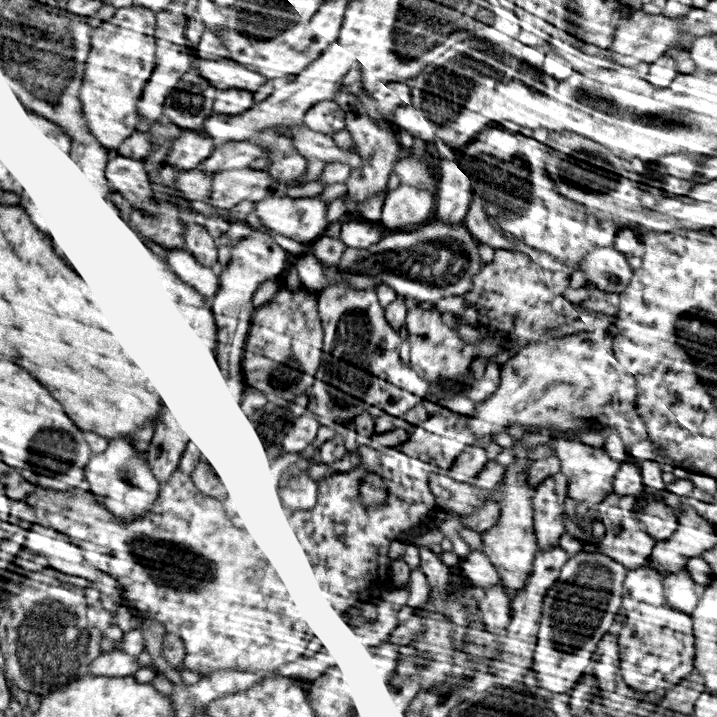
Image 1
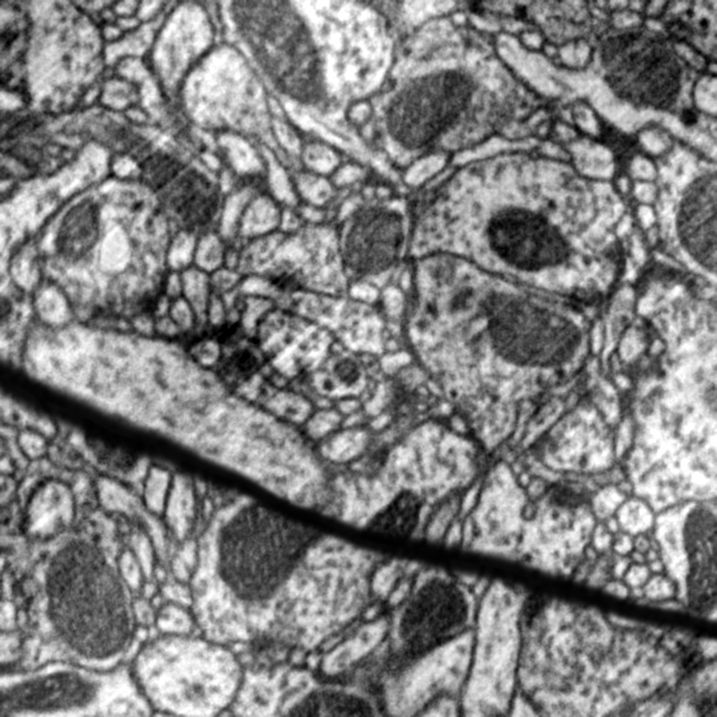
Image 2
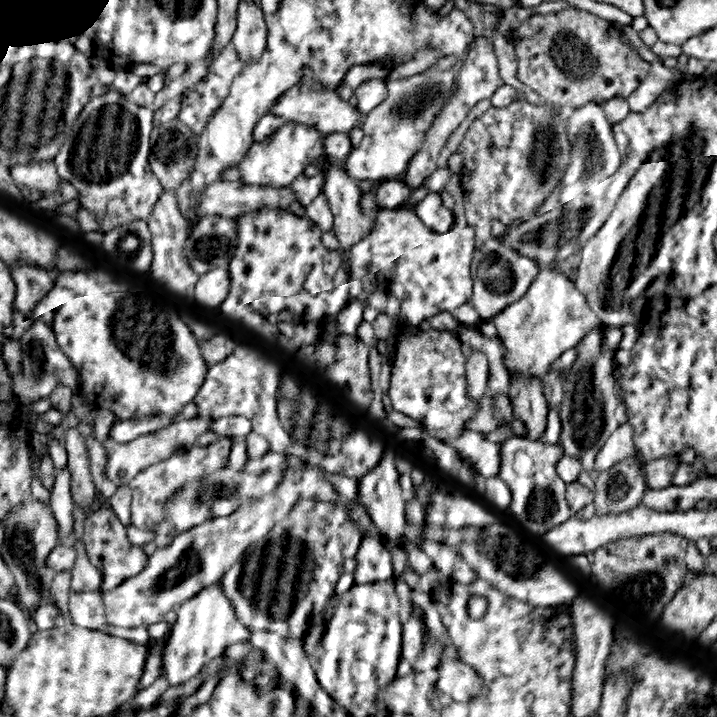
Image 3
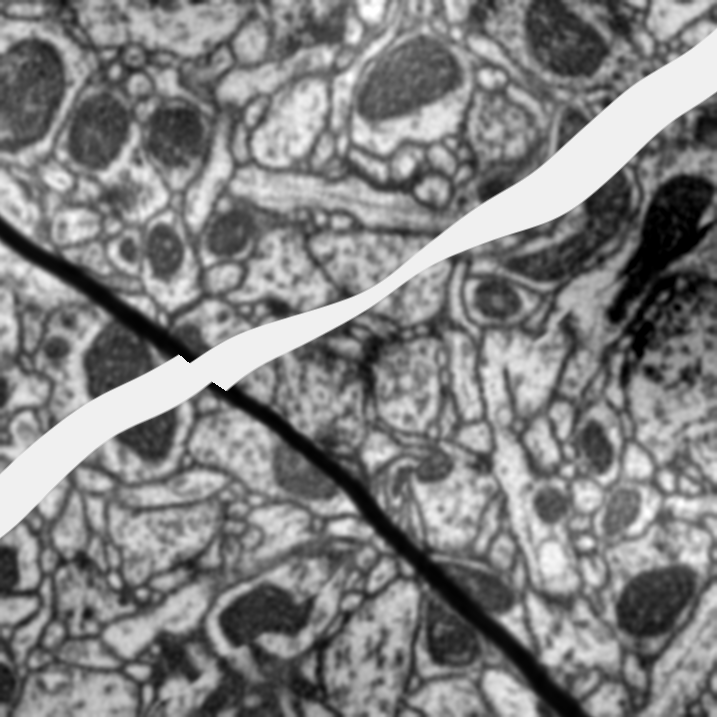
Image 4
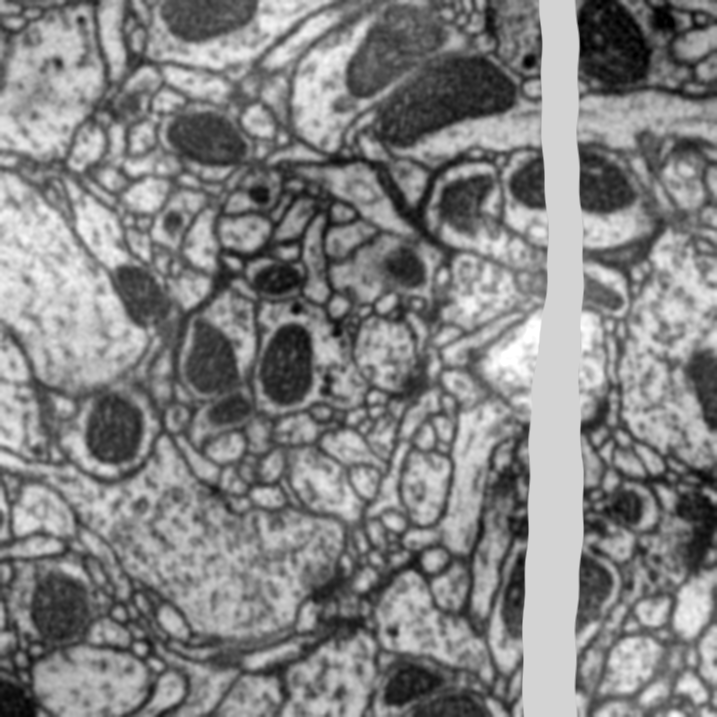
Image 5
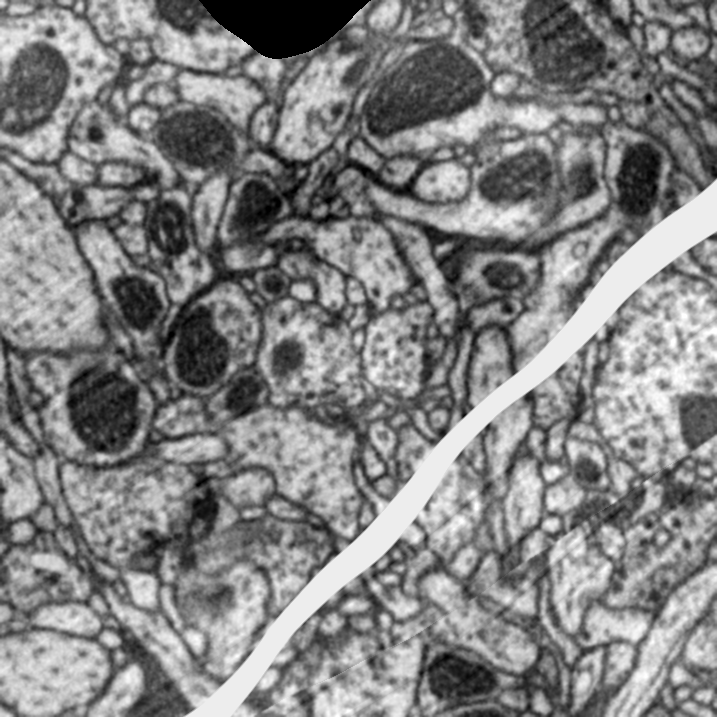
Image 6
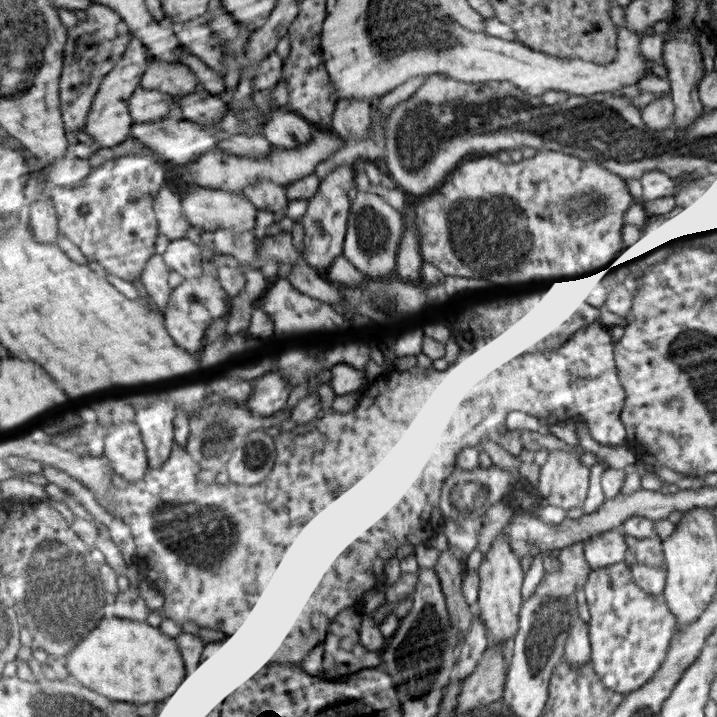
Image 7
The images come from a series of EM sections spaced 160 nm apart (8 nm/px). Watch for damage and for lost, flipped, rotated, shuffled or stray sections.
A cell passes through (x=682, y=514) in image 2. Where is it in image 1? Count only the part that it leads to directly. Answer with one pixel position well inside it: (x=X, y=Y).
(x=714, y=620)

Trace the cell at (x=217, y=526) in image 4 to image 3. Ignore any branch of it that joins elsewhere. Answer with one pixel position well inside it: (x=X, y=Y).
(x=151, y=489)

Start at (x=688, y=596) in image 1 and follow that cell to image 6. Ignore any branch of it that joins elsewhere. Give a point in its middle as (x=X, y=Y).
(x=601, y=625)

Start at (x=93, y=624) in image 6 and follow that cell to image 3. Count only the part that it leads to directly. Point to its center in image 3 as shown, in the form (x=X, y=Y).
(x=87, y=609)

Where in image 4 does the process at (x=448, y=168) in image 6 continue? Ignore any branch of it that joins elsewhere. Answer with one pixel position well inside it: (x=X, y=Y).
(x=430, y=189)

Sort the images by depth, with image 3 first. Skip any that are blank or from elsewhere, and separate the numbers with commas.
3, 4, 6, 5, 1, 7, 2

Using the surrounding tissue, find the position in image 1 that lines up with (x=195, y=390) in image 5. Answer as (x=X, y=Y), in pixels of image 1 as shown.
(x=254, y=383)

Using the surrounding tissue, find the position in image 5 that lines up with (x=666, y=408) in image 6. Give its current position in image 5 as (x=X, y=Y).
(x=689, y=391)

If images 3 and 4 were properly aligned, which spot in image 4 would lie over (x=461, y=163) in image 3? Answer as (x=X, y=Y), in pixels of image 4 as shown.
(x=449, y=144)

